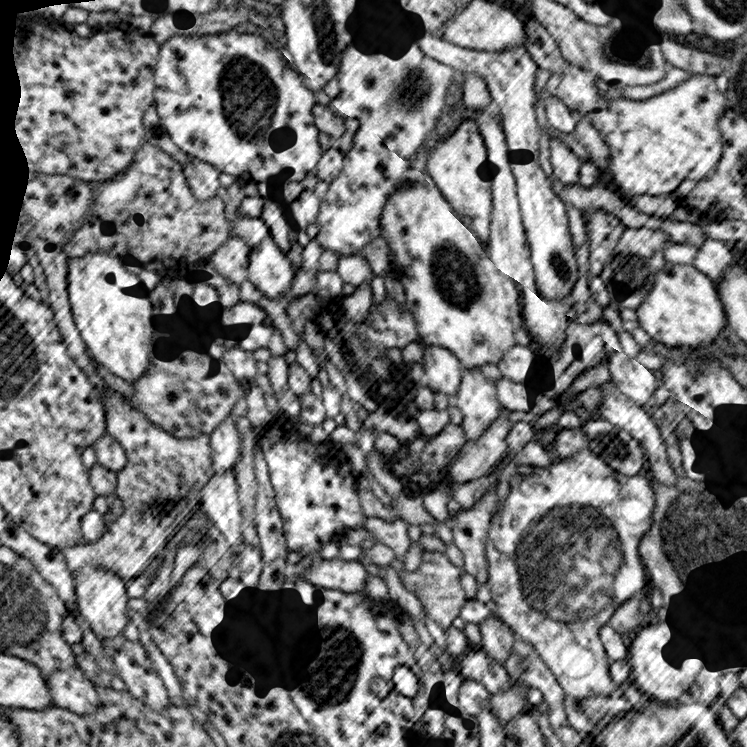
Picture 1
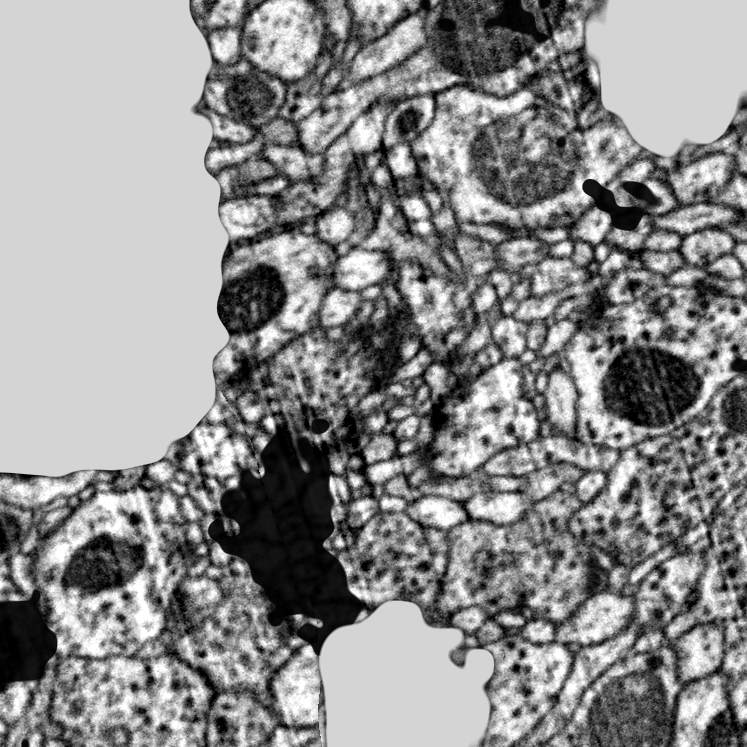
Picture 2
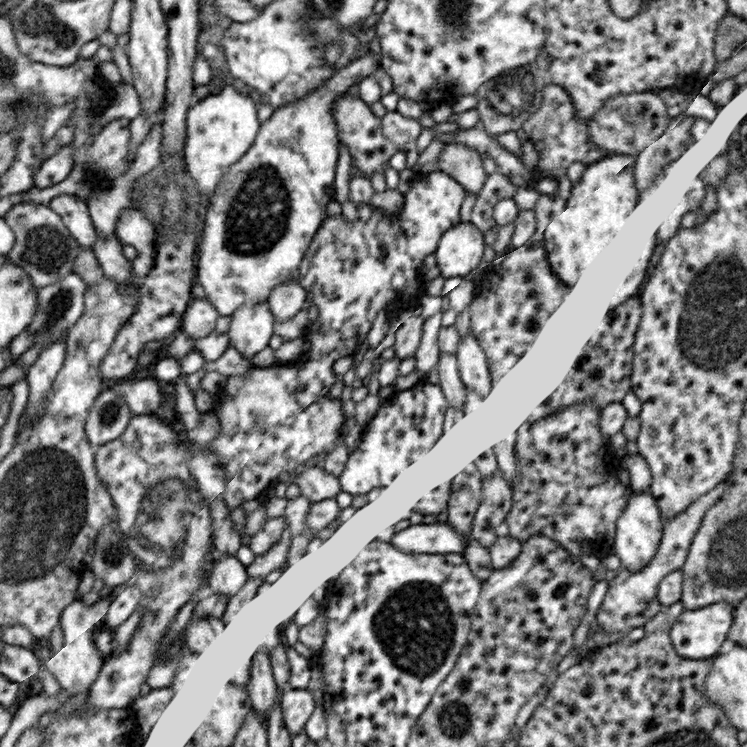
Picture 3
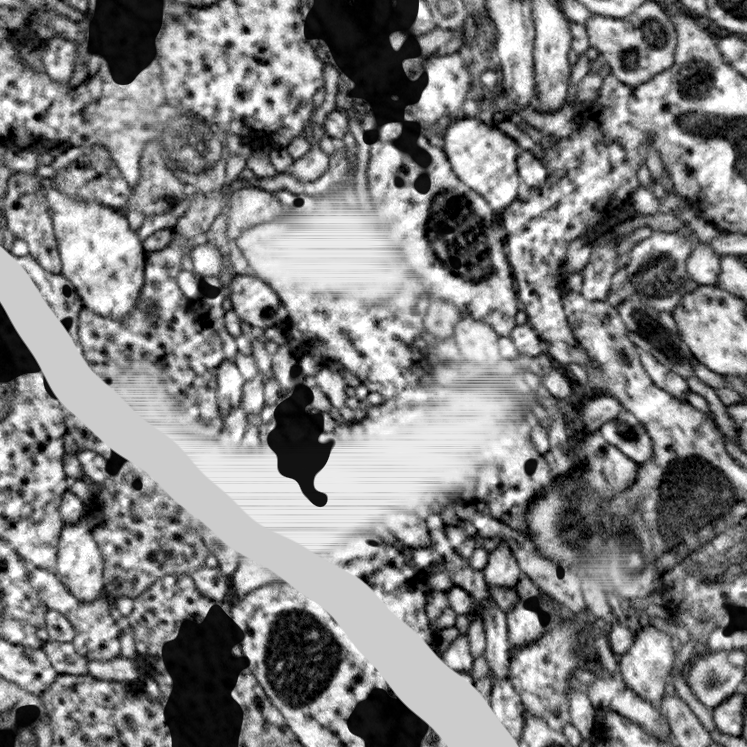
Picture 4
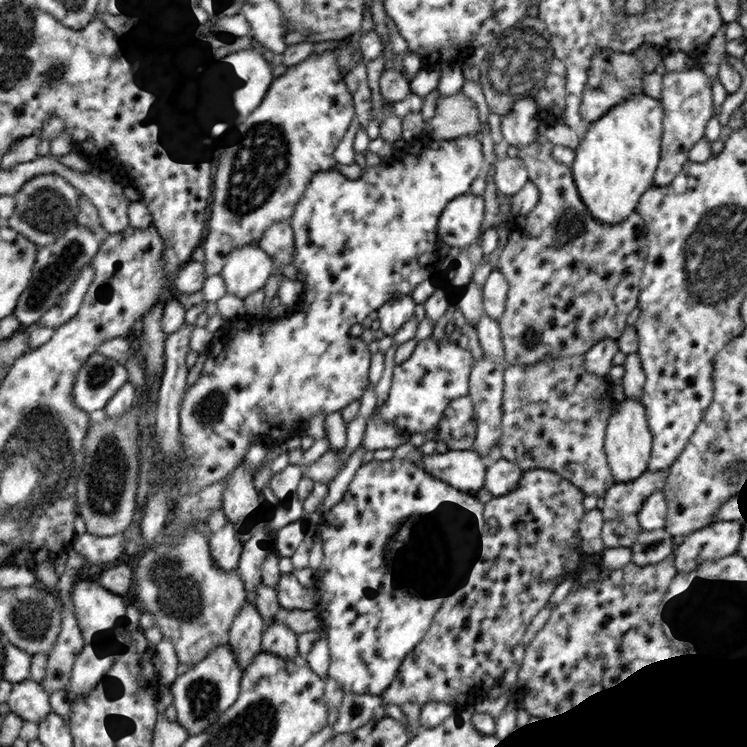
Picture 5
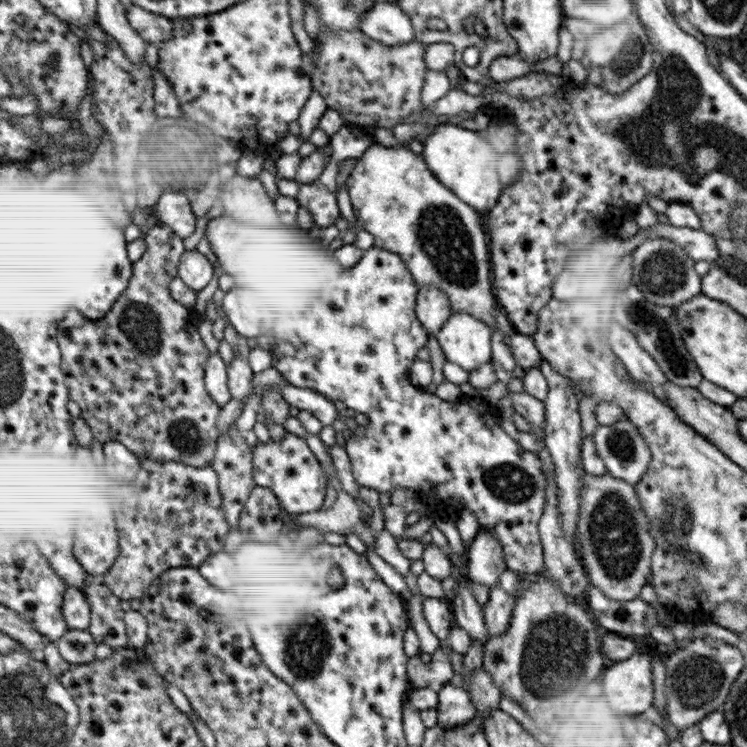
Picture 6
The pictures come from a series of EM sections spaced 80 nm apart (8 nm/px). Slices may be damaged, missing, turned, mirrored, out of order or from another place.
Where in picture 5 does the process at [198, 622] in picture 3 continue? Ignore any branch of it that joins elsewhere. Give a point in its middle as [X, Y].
[224, 549]

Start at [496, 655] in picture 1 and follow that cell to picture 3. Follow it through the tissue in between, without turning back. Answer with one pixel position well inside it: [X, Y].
[228, 576]

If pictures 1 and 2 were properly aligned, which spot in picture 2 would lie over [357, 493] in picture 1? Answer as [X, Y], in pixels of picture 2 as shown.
[480, 376]

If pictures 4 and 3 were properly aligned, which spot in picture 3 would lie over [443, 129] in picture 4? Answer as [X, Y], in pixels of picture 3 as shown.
[260, 97]

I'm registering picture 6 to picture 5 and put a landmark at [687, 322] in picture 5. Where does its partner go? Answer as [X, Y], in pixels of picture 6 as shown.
[26, 428]

